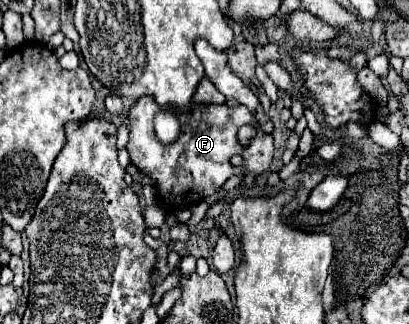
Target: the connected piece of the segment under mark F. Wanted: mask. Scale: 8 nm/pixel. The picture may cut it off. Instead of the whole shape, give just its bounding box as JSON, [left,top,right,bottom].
[128,98,274,212]

